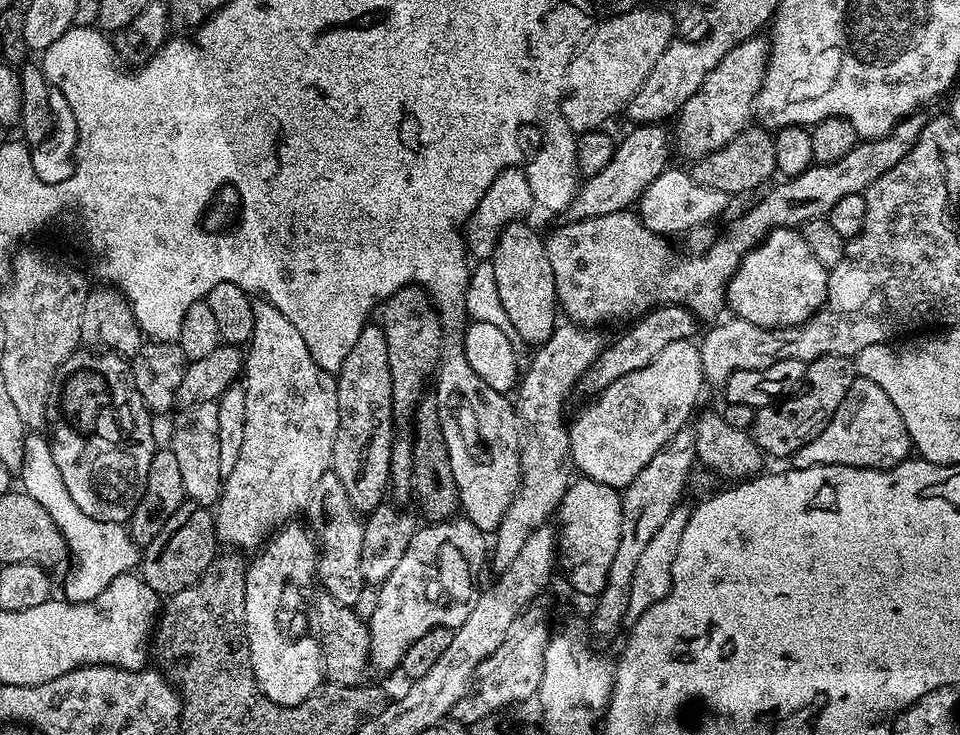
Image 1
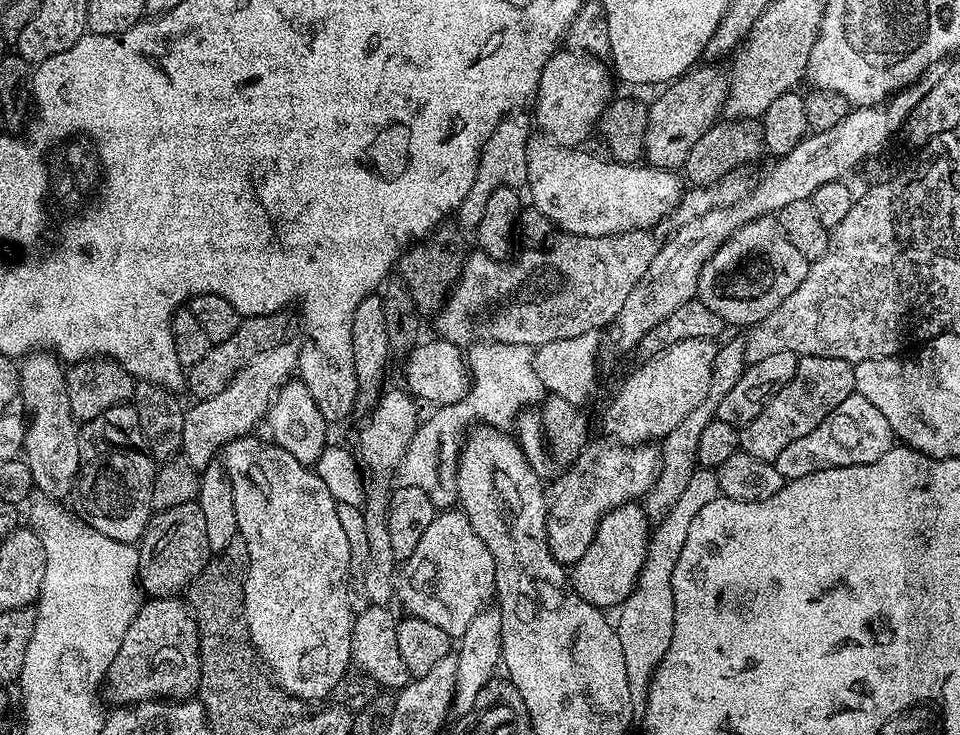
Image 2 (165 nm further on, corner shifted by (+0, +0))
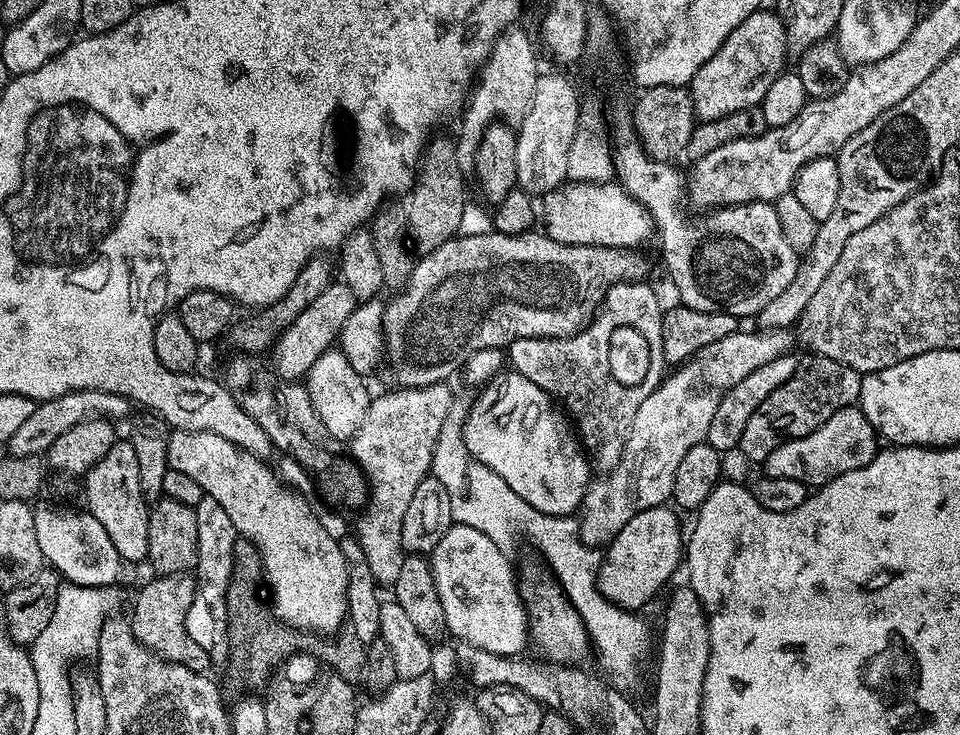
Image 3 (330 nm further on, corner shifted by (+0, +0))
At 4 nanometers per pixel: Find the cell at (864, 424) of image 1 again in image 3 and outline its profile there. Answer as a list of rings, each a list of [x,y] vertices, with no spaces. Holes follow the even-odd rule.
[[[860,407],[843,408],[838,410],[838,414],[826,418],[826,422],[818,426],[818,430],[778,446],[774,454],[763,460],[762,472],[770,478],[790,478],[794,482],[819,486],[838,478],[838,474],[866,467],[876,456],[876,443],[876,431],[870,426],[866,414],[862,414]]]

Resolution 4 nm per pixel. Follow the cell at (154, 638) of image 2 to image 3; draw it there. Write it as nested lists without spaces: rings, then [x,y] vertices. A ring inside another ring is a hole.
[[[179,572],[173,576],[157,575],[136,596],[136,605],[132,608],[130,623],[132,632],[142,646],[146,646],[162,660],[172,664],[181,664],[195,672],[207,673],[210,661],[206,650],[186,634],[186,614],[194,602],[196,593],[195,575]]]

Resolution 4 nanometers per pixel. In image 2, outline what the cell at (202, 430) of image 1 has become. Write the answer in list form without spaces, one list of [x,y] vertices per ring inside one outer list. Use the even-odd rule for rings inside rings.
[[[289,338],[274,346],[274,350],[266,350],[254,358],[226,386],[226,390],[214,394],[205,400],[196,400],[193,408],[189,407],[184,414],[182,426],[182,456],[197,470],[203,470],[206,465],[217,459],[224,445],[240,436],[246,436],[257,431],[256,423],[263,421],[268,415],[268,408],[283,384],[300,367],[301,341]]]

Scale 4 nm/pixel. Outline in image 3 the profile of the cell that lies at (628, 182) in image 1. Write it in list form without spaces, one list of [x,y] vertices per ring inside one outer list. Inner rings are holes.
[[[757,10],[742,18],[742,22],[730,30],[726,42],[718,46],[714,58],[694,74],[690,91],[697,121],[722,118],[734,114],[734,110],[759,106],[762,98],[766,98],[766,90],[770,90],[770,82],[785,71],[784,56],[789,55],[788,30],[775,11],[764,11]]]

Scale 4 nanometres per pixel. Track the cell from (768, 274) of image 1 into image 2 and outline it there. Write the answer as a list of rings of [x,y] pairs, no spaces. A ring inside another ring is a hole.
[[[775,215],[760,216],[734,230],[734,234],[730,234],[730,238],[726,238],[726,242],[722,242],[722,246],[718,246],[716,253],[704,263],[702,274],[698,278],[696,295],[703,304],[710,306],[710,310],[714,310],[714,314],[718,314],[718,318],[724,320],[725,325],[751,326],[762,322],[766,314],[778,310],[778,306],[782,306],[782,302],[786,302],[786,298],[790,298],[790,294],[798,290],[798,286],[808,277],[809,263],[780,233],[780,221]]]

